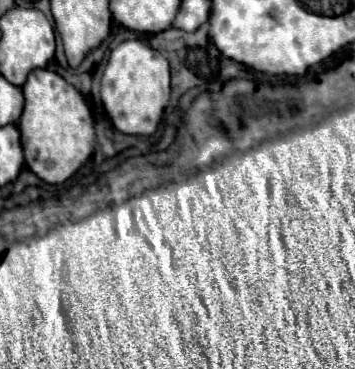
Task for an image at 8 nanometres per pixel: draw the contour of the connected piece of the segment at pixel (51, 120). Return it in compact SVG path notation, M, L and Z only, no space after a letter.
M47 69L31 71L21 91L25 95L25 107L17 127L21 131L25 163L43 181L53 185L63 183L93 155L97 147L91 111L73 85Z

